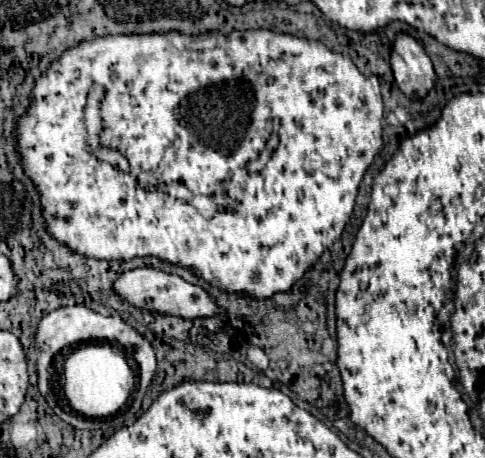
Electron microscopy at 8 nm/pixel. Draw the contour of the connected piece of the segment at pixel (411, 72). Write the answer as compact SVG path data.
M398 32L394 38L390 50L390 66L398 88L406 96L426 96L426 92L434 86L436 74L432 60L424 52L422 44L406 32Z

